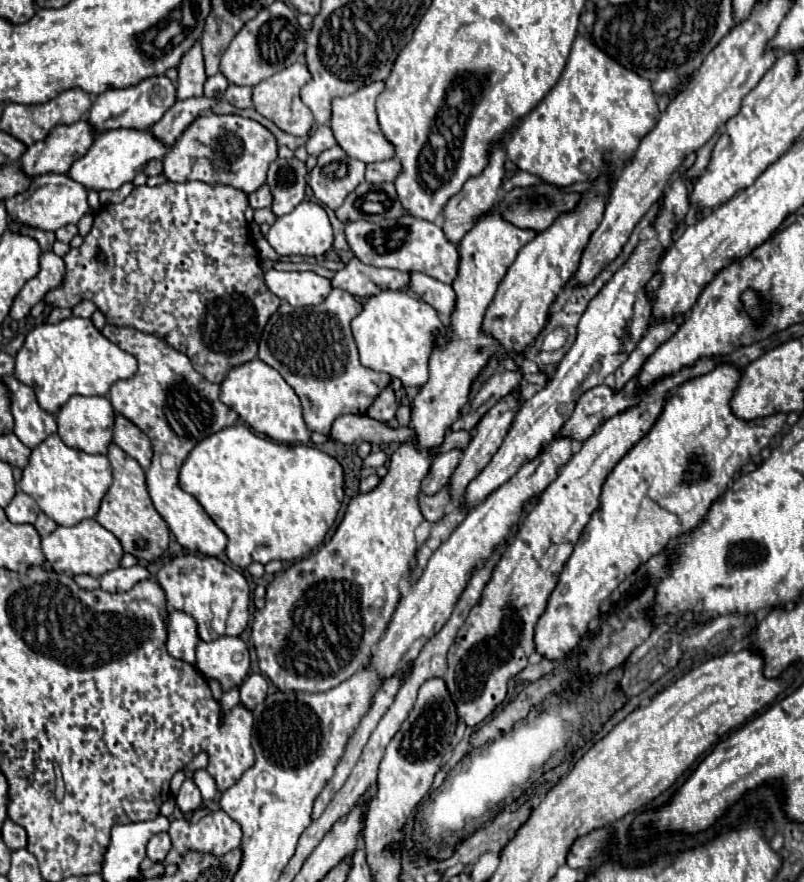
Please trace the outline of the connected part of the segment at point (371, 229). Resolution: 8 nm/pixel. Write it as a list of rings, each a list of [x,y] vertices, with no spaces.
[[[403,215],[399,219],[383,219],[377,223],[371,221],[353,221],[347,223],[345,235],[355,257],[373,267],[389,267],[399,271],[419,271],[443,283],[453,283],[459,269],[459,251],[451,243],[443,229],[431,221],[417,219],[413,215]]]

